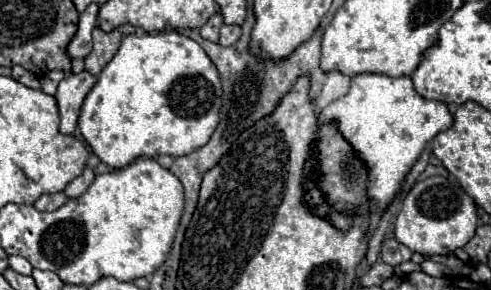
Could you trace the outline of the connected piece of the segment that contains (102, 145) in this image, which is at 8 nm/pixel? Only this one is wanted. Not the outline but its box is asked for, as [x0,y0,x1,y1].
[79,32,221,168]

